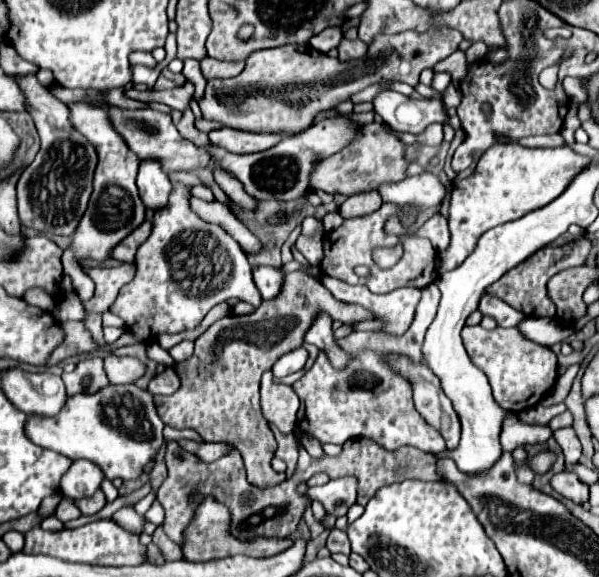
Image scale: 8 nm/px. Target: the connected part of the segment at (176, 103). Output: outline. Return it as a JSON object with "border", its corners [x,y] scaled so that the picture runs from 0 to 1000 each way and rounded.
{"border":[[[311,140],[304,151],[294,154],[280,154],[280,158],[230,158],[220,154],[220,168],[234,172],[234,175],[264,175],[274,179],[287,189],[297,189],[301,196],[307,196],[311,189],[317,189],[317,172],[324,161],[324,147],[317,140]]]}

